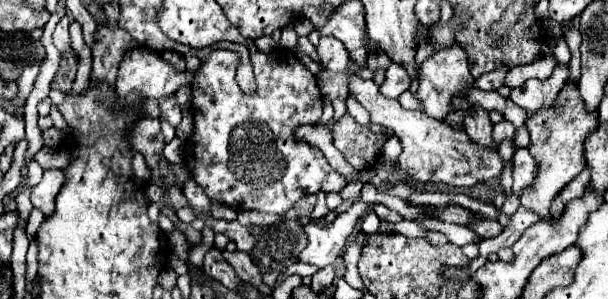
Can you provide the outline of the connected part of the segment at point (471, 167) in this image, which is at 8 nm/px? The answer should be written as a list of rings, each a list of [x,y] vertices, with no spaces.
[[[351,76],[349,90],[353,98],[359,100],[367,112],[371,114],[371,122],[383,128],[391,128],[395,136],[403,144],[403,154],[399,156],[399,168],[411,178],[413,182],[445,182],[457,188],[471,188],[479,182],[499,180],[505,170],[505,160],[493,148],[477,148],[469,140],[463,130],[453,130],[441,120],[433,120],[423,112],[409,112],[403,110],[397,100],[385,98],[373,80],[363,80],[359,76]]]

